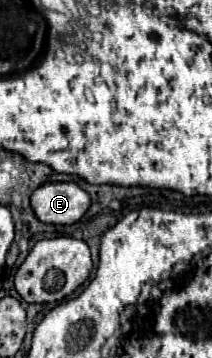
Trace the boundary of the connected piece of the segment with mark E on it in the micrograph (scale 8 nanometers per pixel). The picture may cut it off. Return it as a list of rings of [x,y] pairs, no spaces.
[[[46,183],[32,197],[32,209],[42,223],[72,225],[90,207],[90,197],[76,183]]]

